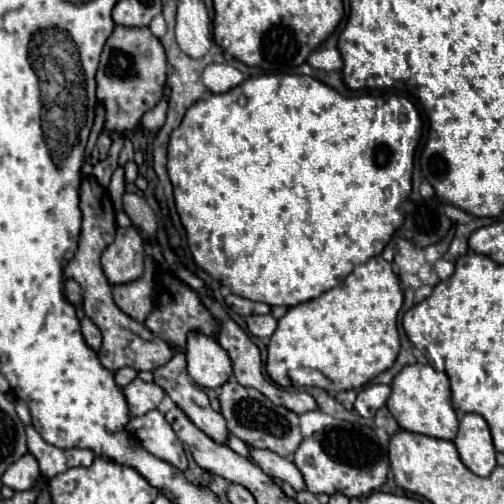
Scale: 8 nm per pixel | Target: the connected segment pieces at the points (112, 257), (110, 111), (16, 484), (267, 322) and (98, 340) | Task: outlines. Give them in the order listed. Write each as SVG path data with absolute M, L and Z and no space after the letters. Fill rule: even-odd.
M118 228L116 240L102 254L102 268L112 286L142 278L144 242L136 228Z
M116 26L104 46L96 82L98 100L106 106L104 128L108 132L134 130L142 114L156 106L162 98L162 88L166 84L166 54L160 40L154 38L148 28Z
M28 452L6 468L6 472L2 474L2 484L12 490L28 490L36 482L38 474L38 460Z
M250 316L246 318L246 326L250 330L252 336L258 336L258 338L270 338L276 330L276 318L274 316Z
M84 318L80 324L82 324L82 334L84 334L86 344L88 344L94 352L98 352L100 346L102 346L102 334L100 334L100 330L90 322L90 318Z

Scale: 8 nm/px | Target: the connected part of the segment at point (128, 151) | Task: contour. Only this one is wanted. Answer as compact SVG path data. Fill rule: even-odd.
M125 138L123 149L119 155L118 164L124 166L128 161L133 160L135 149L132 141L129 138Z

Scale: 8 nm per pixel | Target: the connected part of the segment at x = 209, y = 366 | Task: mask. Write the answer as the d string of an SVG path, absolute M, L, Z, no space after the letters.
M190 332L186 340L186 360L188 374L198 386L218 388L232 376L232 364L226 350L210 336Z

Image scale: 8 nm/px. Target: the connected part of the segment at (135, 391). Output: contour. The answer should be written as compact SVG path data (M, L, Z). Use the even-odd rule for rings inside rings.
M134 378L128 386L124 386L122 394L128 402L132 416L142 416L158 408L160 400L164 398L164 390L158 384L146 384L140 378Z

